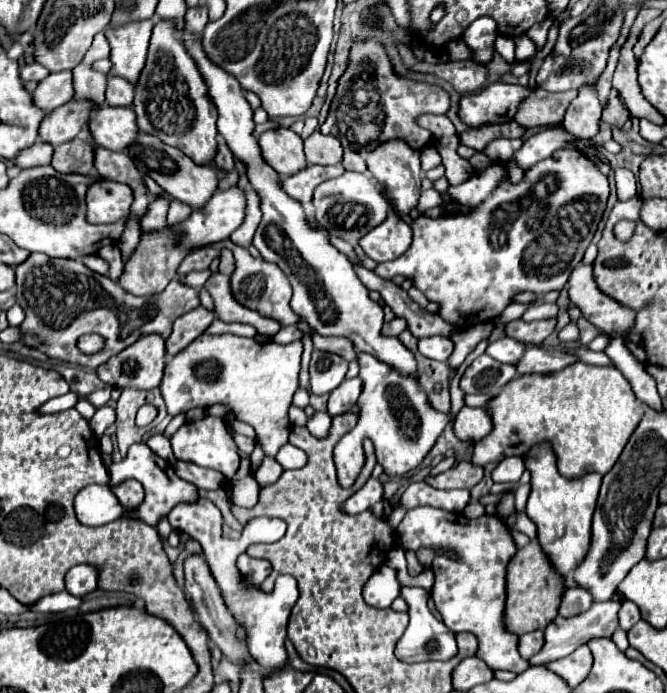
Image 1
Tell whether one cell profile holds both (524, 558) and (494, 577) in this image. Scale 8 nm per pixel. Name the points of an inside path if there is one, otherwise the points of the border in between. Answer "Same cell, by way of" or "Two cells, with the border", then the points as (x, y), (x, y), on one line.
Two cells, with the border (518, 548), (518, 551), (515, 553), (515, 556), (509, 561), (509, 564), (506, 568), (506, 601), (503, 615), (505, 629), (509, 633), (518, 636)

